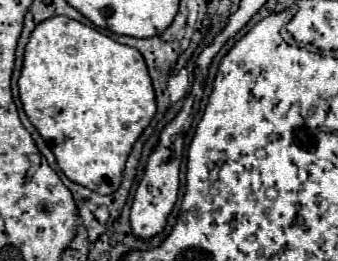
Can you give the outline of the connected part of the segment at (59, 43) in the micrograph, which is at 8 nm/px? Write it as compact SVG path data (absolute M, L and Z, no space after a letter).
M68 17L42 21L26 45L20 75L20 101L28 119L46 139L64 175L100 195L110 195L120 187L122 171L132 145L156 115L156 95L146 61L138 49L120 45L108 35Z

